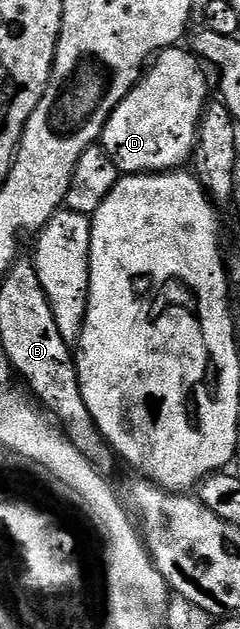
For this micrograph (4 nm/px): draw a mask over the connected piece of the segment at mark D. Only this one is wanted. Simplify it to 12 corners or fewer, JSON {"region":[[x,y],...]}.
{"region":[[168,47],[113,109],[101,146],[120,172],[195,154],[209,99],[199,56]]}

